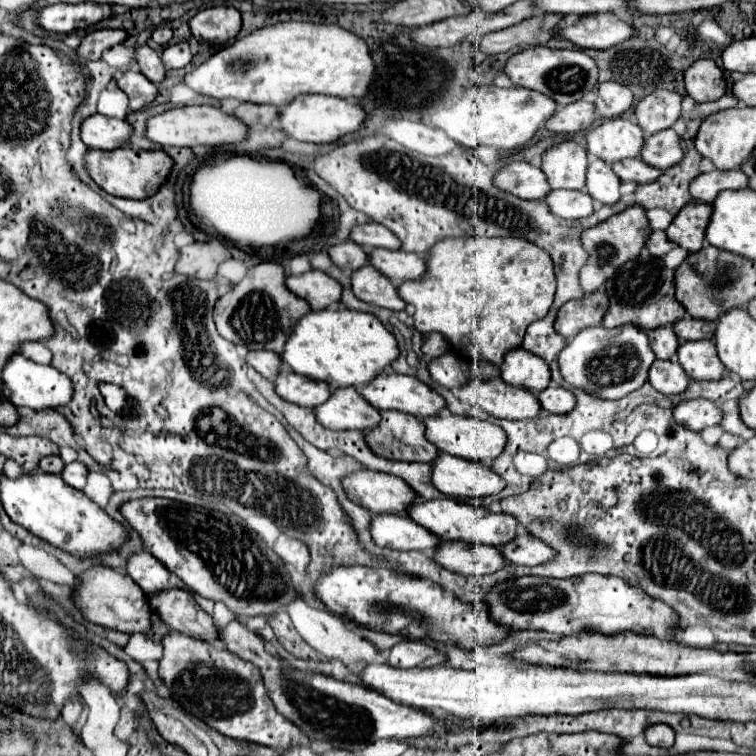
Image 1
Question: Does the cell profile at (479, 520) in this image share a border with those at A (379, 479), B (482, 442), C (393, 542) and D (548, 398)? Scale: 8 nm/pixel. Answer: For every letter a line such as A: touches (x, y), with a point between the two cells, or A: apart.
A: touches (410, 506)
B: apart
C: touches (423, 526)
D: apart

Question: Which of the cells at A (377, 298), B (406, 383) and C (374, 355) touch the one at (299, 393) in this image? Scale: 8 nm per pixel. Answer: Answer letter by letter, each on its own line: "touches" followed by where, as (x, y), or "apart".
A: apart
B: apart
C: touches (307, 377)

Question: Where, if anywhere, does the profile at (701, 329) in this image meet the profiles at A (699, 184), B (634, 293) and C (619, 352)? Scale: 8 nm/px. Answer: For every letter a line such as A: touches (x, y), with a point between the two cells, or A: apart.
A: apart
B: touches (679, 320)
C: apart

